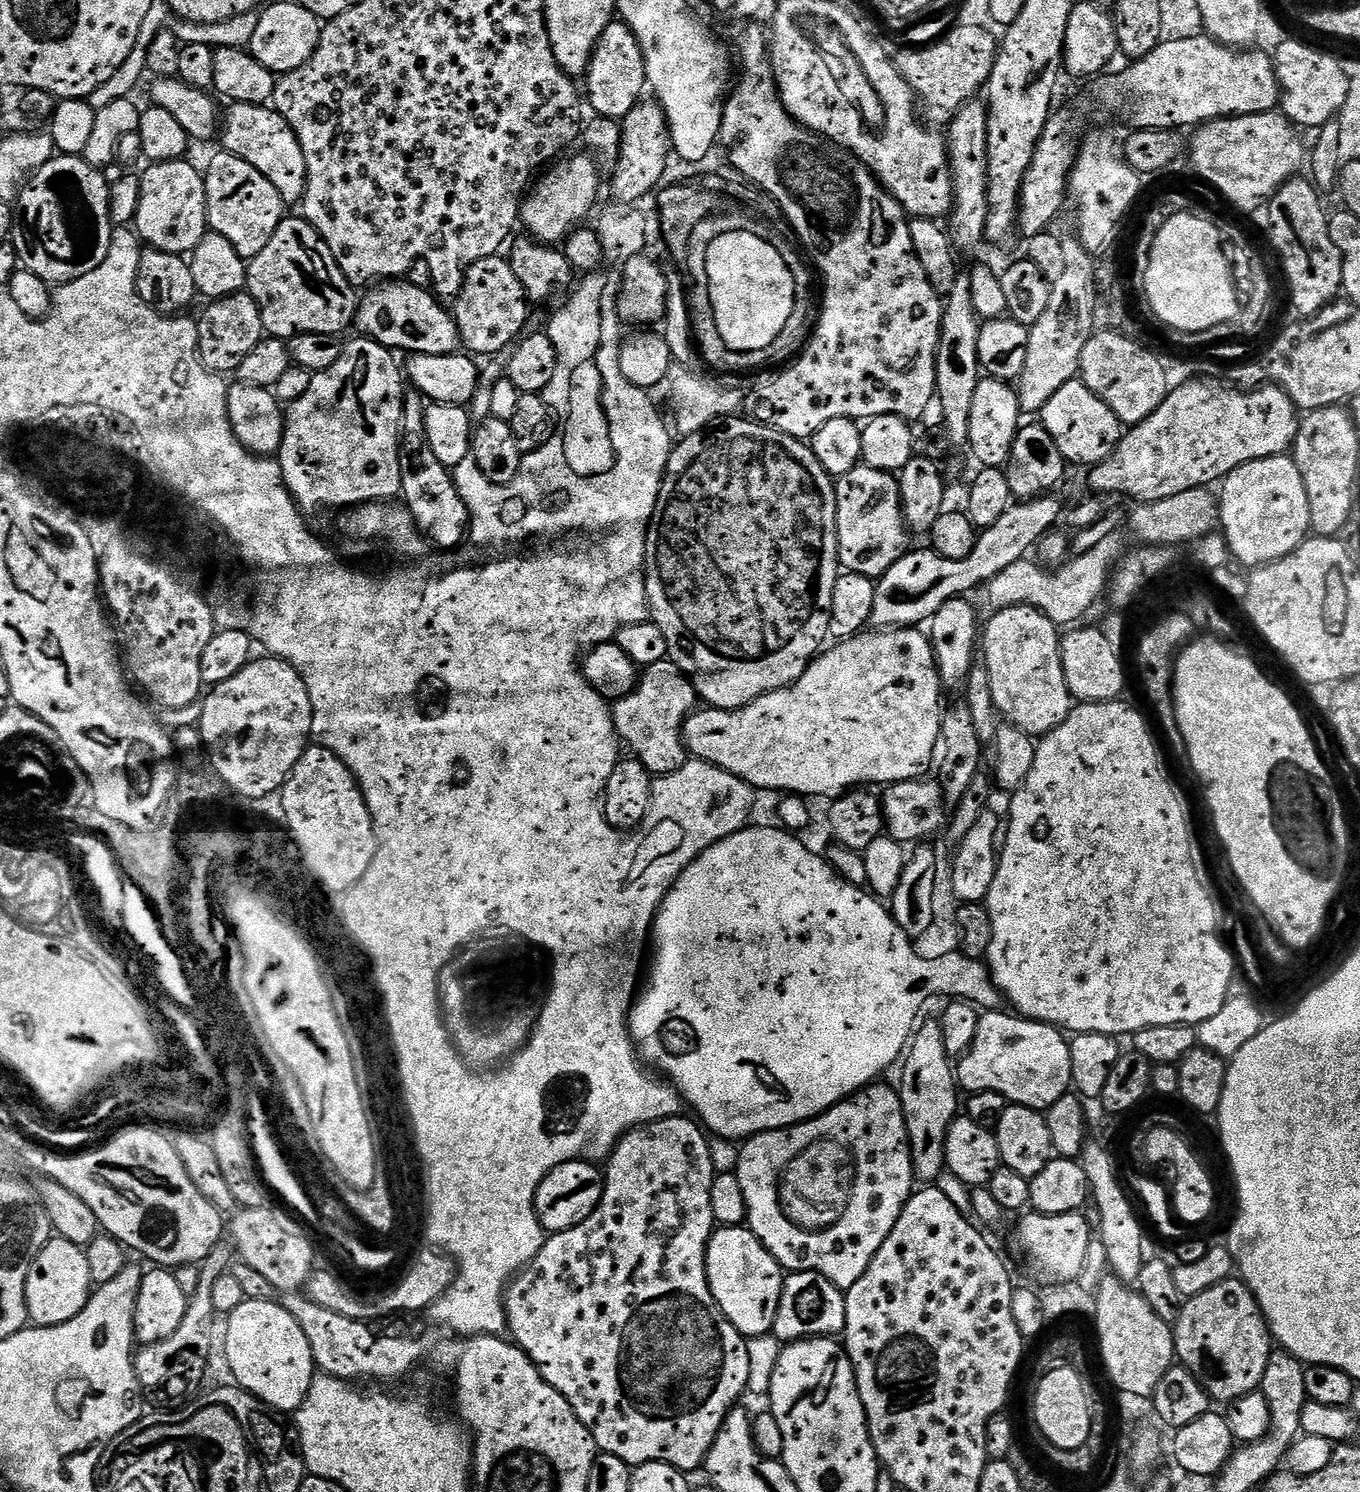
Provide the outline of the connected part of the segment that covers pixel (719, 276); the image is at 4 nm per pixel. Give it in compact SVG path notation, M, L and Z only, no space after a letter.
M726 230L718 238L714 238L714 242L710 242L710 246L706 250L706 278L708 279L707 292L710 302L714 306L715 333L722 338L722 342L727 348L731 348L733 352L764 352L772 345L774 338L778 338L778 334L782 334L782 326L786 326L786 321L790 319L790 314L796 305L796 283L786 262L782 262L782 254L778 254L778 250L774 250L774 246L770 246L770 242L766 242L762 236L756 236L753 232L743 230Z

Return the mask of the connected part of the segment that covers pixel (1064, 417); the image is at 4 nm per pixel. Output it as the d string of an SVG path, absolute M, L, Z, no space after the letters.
M1079 378L1066 382L1066 386L1046 402L1038 420L1050 438L1054 438L1054 446L1058 446L1069 465L1095 466L1108 460L1122 435L1122 425L1114 410L1110 410L1110 406L1106 406L1106 402L1102 402L1102 398L1098 398L1098 394L1094 394L1094 390L1086 387Z

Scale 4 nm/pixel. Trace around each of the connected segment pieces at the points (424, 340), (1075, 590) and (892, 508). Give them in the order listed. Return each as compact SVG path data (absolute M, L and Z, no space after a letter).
M396 278L391 282L377 283L372 290L373 292L365 300L363 297L358 304L358 325L360 324L361 330L364 331L361 333L367 339L377 340L383 348L395 350L397 353L408 352L407 354L426 356L451 356L461 347L462 337L453 313L449 309L447 312L444 309L447 307L429 289L419 288Z
M1197 490L1195 492L1187 491L1181 494L1174 494L1174 496L1166 499L1160 499L1154 503L1139 503L1136 510L1129 513L1126 528L1112 532L1109 536L1102 538L1098 545L1093 549L1088 550L1086 554L1075 556L1069 563L1061 565L1058 569L1058 575L1052 573L1055 571L1048 571L1039 563L1030 562L1031 559L1025 558L1019 560L1015 564L1008 566L1002 570L1001 574L996 575L990 580L986 586L988 591L988 600L991 604L990 608L1000 611L1004 608L1009 608L1014 605L1030 605L1032 608L1039 609L1040 612L1046 613L1047 617L1057 626L1066 628L1076 623L1100 598L1103 597L1109 577L1113 568L1120 562L1124 554L1126 554L1130 545L1133 544L1174 544L1177 546L1183 545L1182 542L1196 542L1201 538L1211 533L1217 525L1219 519L1219 505L1215 499L1204 500L1205 493Z
M857 466L850 474L842 474L835 481L836 486L836 533L838 534L838 550L840 551L841 569L857 572L863 576L879 578L898 562L910 550L908 536L910 529L904 523L904 507L900 501L900 481L891 472L883 472L877 468Z

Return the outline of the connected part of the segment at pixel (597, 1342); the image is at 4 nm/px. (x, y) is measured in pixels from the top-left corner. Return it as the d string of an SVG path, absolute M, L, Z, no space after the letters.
M683 1115L671 1116L627 1132L612 1149L612 1155L607 1157L604 1193L590 1218L565 1232L551 1233L545 1239L540 1253L509 1284L506 1307L507 1331L511 1339L535 1362L542 1378L546 1378L546 1382L550 1382L558 1394L567 1398L574 1414L578 1414L586 1430L590 1430L601 1453L622 1458L622 1462L630 1466L669 1464L685 1474L692 1474L695 1468L699 1469L703 1465L710 1446L714 1446L714 1438L718 1438L718 1430L722 1430L724 1419L749 1391L750 1356L747 1354L748 1340L728 1321L726 1314L722 1314L710 1290L706 1254L710 1238L717 1227L714 1210L711 1209L711 1186L717 1171L712 1164L709 1137L705 1129L695 1119L684 1119Z

